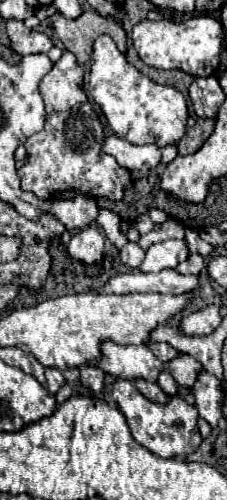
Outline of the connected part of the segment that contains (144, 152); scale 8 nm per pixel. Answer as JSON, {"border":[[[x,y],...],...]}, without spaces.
{"border":[[[109,136],[103,144],[103,152],[113,156],[121,168],[127,170],[151,170],[161,162],[161,150],[155,146],[135,146],[119,136]]]}

